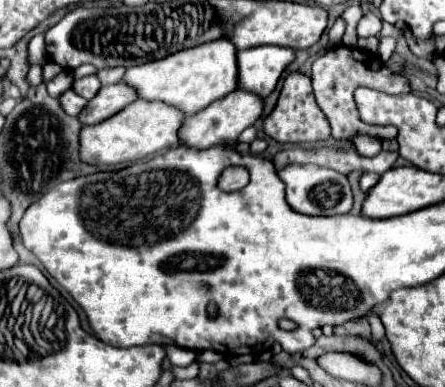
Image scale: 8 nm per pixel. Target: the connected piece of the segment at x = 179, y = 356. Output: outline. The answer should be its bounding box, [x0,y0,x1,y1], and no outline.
[163,344,195,366]

